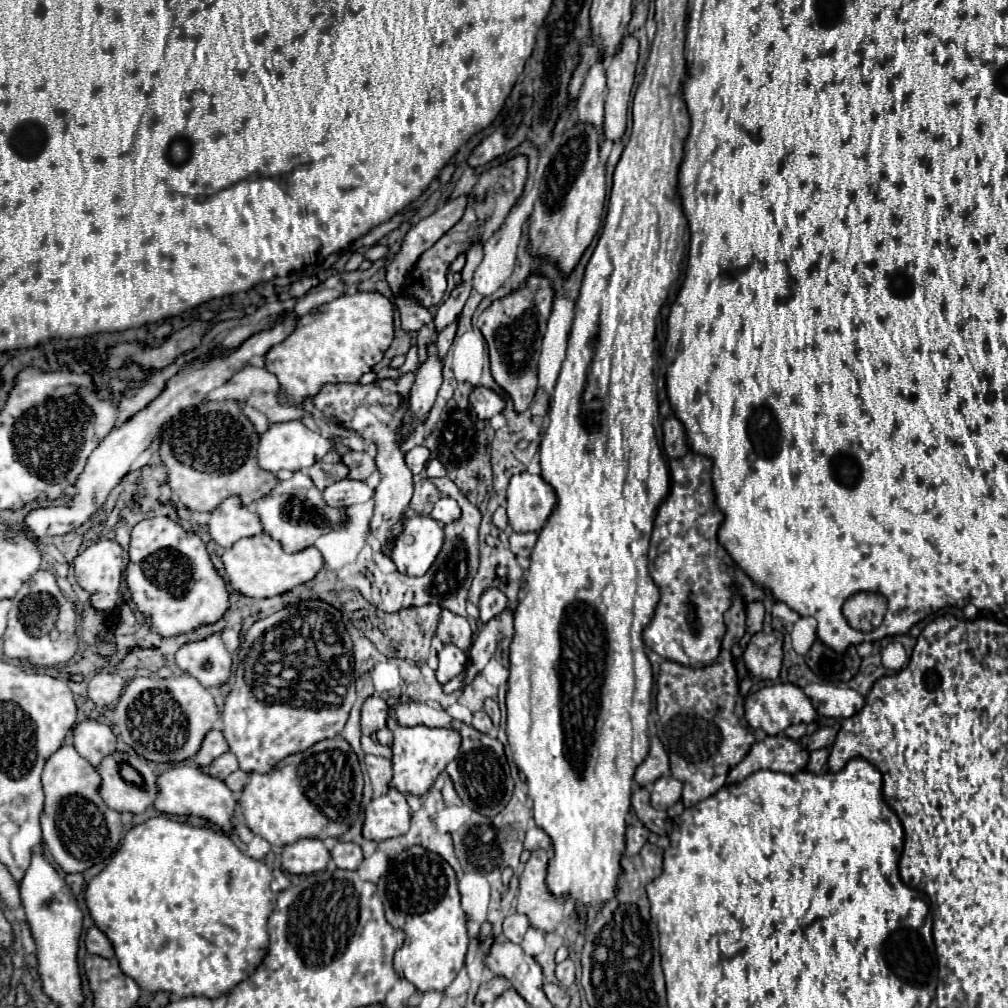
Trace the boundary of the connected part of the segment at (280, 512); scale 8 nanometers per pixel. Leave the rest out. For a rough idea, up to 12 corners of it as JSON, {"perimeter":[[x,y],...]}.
{"perimeter":[[304,471],[254,503],[286,553],[348,521]]}

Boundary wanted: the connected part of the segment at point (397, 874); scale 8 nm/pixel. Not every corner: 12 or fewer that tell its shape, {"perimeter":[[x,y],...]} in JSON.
{"perimeter":[[412,845],[380,877],[395,971],[444,991],[470,943],[454,869]]}

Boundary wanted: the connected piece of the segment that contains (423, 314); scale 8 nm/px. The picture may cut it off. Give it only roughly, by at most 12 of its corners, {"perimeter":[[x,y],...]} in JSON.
{"perimeter":[[400,293],[396,307],[404,331],[420,331],[432,321],[430,309]]}

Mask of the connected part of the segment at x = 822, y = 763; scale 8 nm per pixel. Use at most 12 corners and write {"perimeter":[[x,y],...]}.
{"perimeter":[[812,751],[806,763],[806,771],[824,773],[828,751]]}

